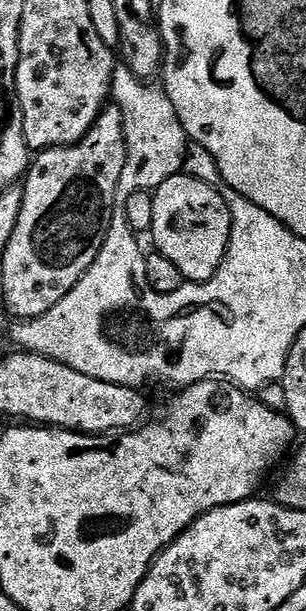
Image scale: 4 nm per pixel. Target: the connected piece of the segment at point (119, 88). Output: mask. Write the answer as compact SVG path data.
M119 66L111 79L110 99L121 110L125 130L125 170L123 182L117 186L116 205L129 202L129 197L138 192L154 193L161 182L182 172L214 188L224 187L209 150L200 144L189 143L181 118L177 118L177 110L173 110L173 102L169 102L162 87L155 85L154 88L144 77L133 74L131 68Z

